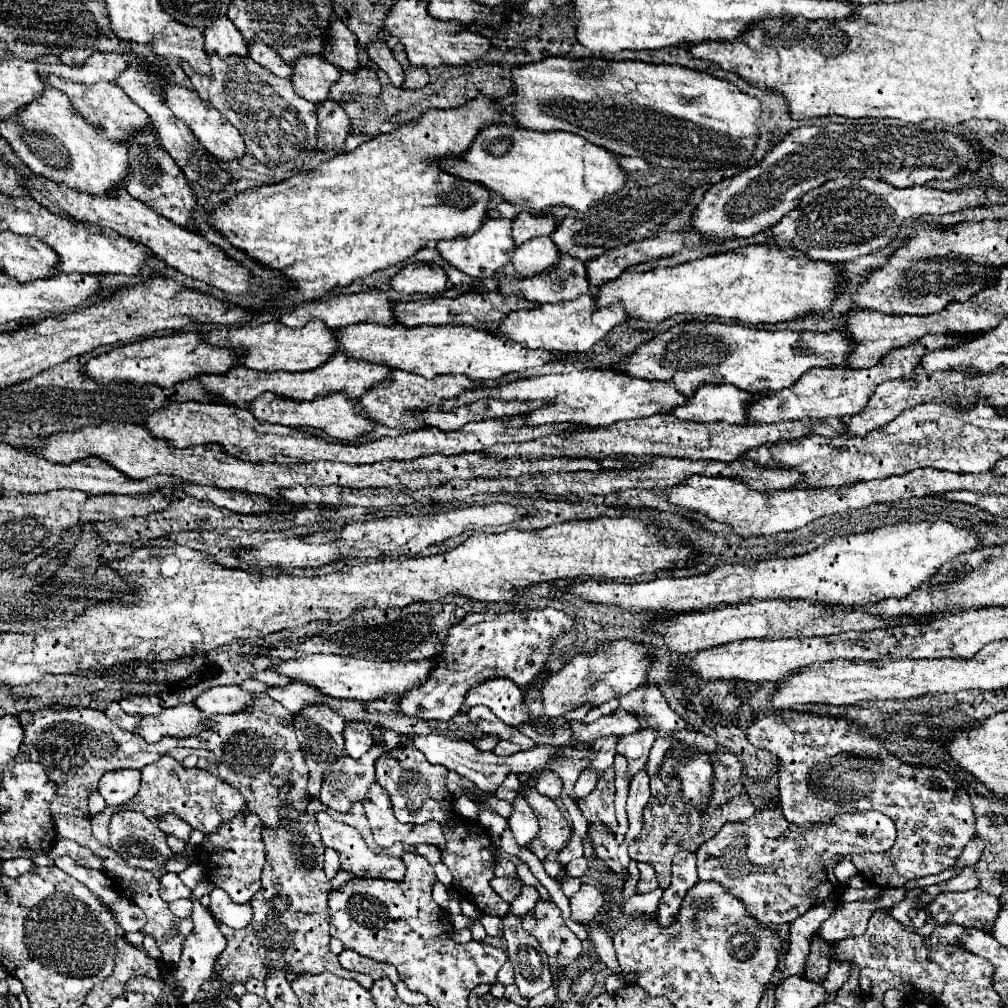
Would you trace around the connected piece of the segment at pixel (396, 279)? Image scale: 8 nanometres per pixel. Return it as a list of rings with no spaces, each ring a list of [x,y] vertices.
[[[415,262],[397,272],[389,284],[405,294],[439,294],[447,286],[447,274],[437,264]]]

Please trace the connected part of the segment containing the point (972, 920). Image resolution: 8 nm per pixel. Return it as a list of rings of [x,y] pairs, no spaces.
[[[981,888],[967,892],[941,892],[929,906],[936,924],[959,922],[963,926],[979,928],[981,922],[993,924],[999,914],[999,900]]]

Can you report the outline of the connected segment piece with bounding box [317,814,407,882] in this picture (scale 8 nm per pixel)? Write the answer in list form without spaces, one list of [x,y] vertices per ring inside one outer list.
[[[317,814],[317,828],[319,828],[323,844],[339,852],[339,856],[341,856],[341,868],[351,870],[357,878],[387,878],[387,880],[393,880],[393,882],[403,880],[403,876],[407,872],[403,860],[395,858],[395,856],[387,856],[383,852],[373,852],[365,844],[363,836],[355,828],[351,828],[347,824],[341,824],[341,822],[335,822],[327,814]]]

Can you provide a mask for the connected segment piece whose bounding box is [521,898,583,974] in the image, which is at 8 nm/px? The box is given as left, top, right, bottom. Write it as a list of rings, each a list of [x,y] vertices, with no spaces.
[[[539,898],[535,908],[521,918],[523,928],[535,936],[543,952],[551,960],[551,974],[555,968],[567,968],[581,954],[581,940],[565,926],[561,910],[553,902]]]

